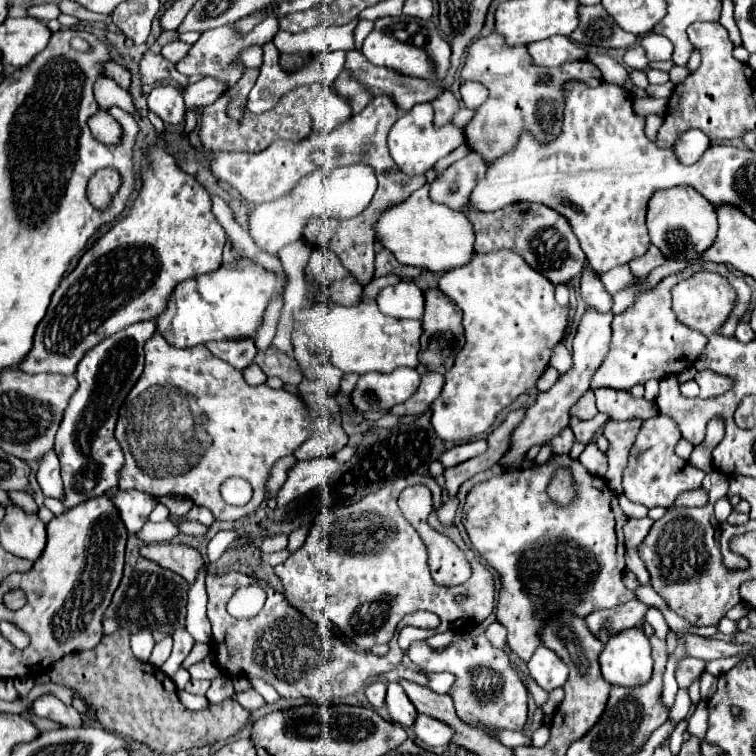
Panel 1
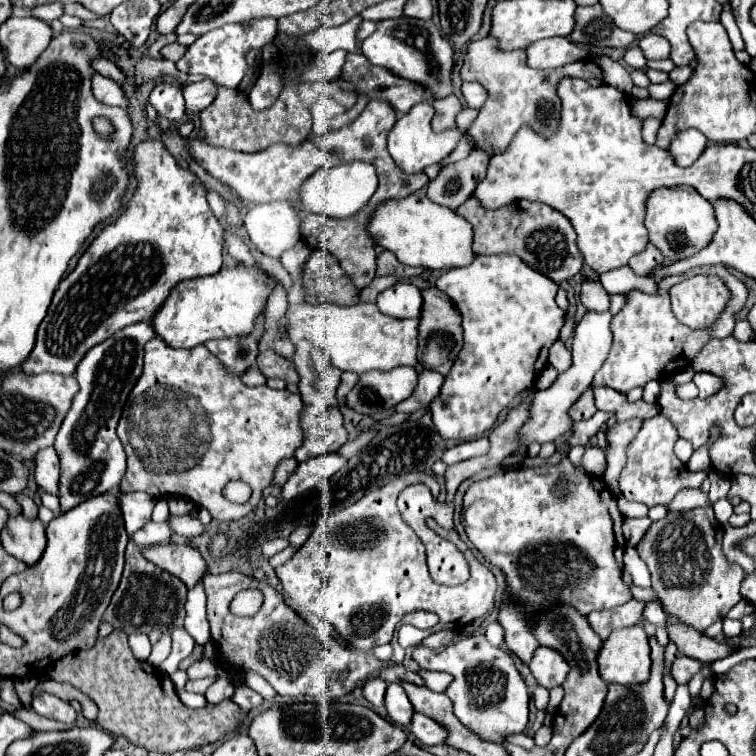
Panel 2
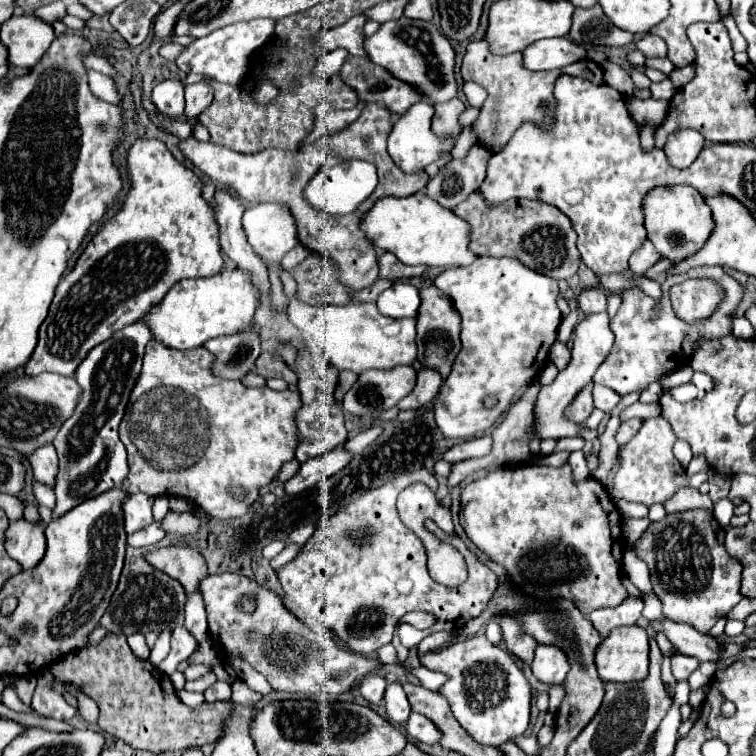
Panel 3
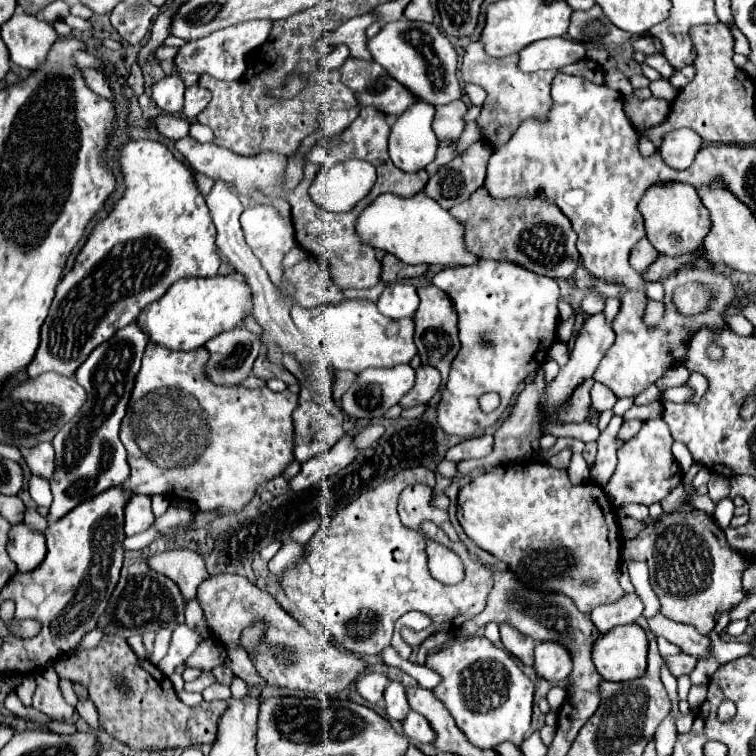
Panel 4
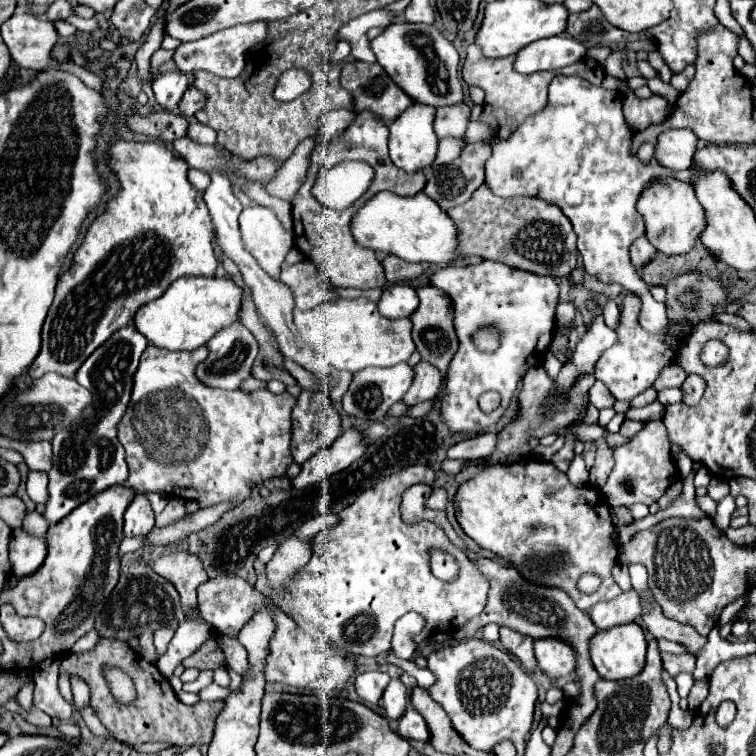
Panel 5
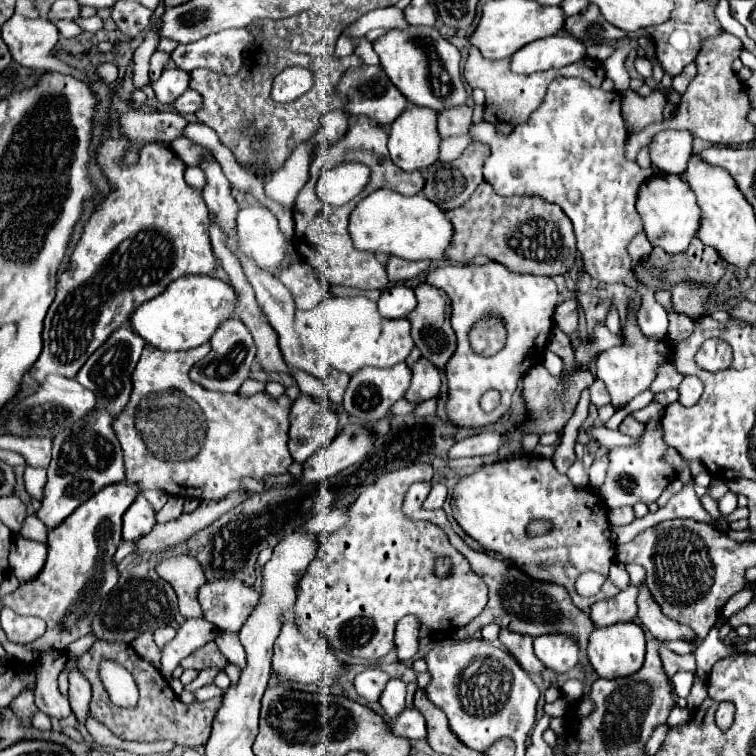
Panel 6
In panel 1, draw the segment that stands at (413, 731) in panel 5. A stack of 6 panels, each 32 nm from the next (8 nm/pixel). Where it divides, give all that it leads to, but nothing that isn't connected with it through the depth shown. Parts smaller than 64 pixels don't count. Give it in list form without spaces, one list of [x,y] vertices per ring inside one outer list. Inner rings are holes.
[[[420,714],[412,728],[414,728],[416,736],[424,744],[428,744],[432,748],[434,746],[448,746],[452,742],[452,736],[454,736],[454,728],[452,726],[448,726],[448,724],[440,722],[440,720],[434,720],[434,718],[426,716],[426,714]]]

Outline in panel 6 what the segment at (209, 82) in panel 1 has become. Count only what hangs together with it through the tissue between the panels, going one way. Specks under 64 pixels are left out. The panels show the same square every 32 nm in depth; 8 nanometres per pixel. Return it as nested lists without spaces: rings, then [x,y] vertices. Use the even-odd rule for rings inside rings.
[[[188,88],[188,90],[180,96],[180,100],[176,100],[176,104],[174,104],[176,112],[182,114],[182,116],[194,114],[200,106],[202,106],[202,96],[200,96],[196,90],[192,90],[192,88]]]

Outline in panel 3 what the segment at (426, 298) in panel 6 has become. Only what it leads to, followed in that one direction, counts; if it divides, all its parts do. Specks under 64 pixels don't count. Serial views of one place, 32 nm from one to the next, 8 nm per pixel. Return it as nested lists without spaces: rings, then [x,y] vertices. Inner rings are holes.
[[[428,286],[420,290],[420,316],[416,318],[416,328],[418,328],[418,360],[422,366],[438,370],[442,378],[448,378],[448,372],[452,368],[452,362],[456,354],[460,352],[460,314],[456,312],[452,300],[438,290],[436,286]]]

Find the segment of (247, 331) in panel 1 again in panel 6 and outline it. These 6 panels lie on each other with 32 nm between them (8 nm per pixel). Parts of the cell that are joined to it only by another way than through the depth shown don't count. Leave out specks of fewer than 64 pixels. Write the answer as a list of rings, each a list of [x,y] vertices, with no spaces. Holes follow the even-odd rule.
[[[184,276],[174,280],[156,300],[148,300],[148,304],[136,308],[130,326],[160,350],[192,350],[208,342],[218,326],[232,318],[236,300],[234,286],[224,280],[214,276]]]

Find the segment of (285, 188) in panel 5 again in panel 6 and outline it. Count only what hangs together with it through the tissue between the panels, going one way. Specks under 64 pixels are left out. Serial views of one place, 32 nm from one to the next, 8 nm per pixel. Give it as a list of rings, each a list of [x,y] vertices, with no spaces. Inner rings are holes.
[[[306,140],[294,148],[290,158],[284,162],[282,168],[278,168],[272,178],[266,182],[266,194],[272,200],[278,200],[280,204],[292,208],[292,200],[296,200],[296,192],[306,184],[308,180],[308,166],[310,166],[310,152],[312,142]]]

